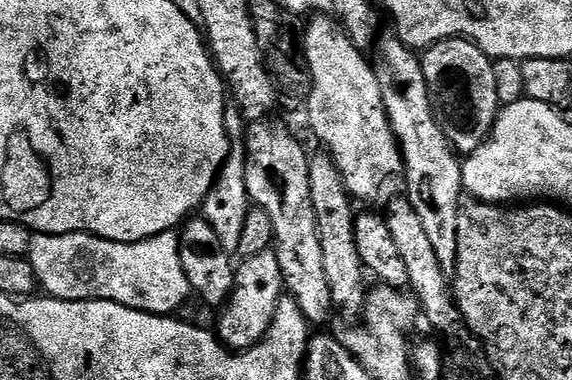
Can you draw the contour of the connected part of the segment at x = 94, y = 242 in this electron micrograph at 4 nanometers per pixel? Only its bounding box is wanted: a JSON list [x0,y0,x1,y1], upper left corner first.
[29,232,192,315]

